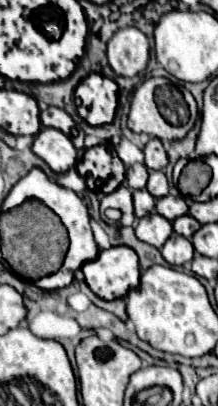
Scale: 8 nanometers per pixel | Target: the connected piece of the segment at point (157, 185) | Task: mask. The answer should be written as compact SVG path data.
M149 172L149 182L147 182L147 190L155 196L155 198L163 198L169 194L169 182L167 176L163 172Z

